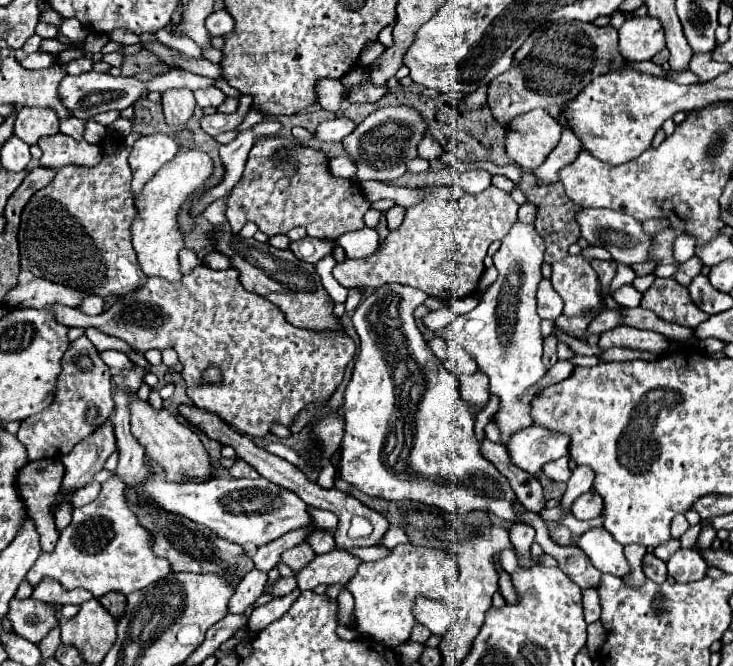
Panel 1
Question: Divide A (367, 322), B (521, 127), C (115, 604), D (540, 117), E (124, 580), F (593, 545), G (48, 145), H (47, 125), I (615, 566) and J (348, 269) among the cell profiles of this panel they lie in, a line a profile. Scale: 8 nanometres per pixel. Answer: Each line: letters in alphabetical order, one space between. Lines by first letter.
A
B D
C
E
F I
G
H
J

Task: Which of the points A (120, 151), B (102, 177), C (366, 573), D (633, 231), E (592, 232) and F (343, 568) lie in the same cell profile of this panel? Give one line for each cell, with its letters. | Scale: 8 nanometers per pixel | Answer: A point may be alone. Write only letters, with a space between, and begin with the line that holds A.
A B
C
D E
F

